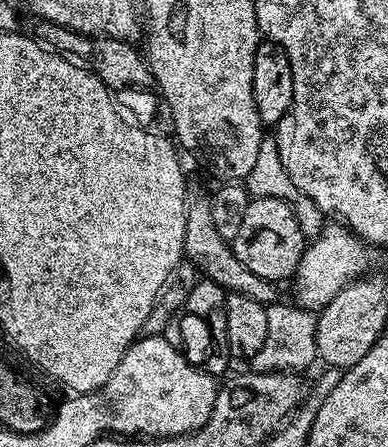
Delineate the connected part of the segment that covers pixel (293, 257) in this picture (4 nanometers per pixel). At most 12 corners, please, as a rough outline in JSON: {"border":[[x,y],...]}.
{"border":[[251,198],[232,247],[248,271],[293,279],[307,241],[279,198]]}

